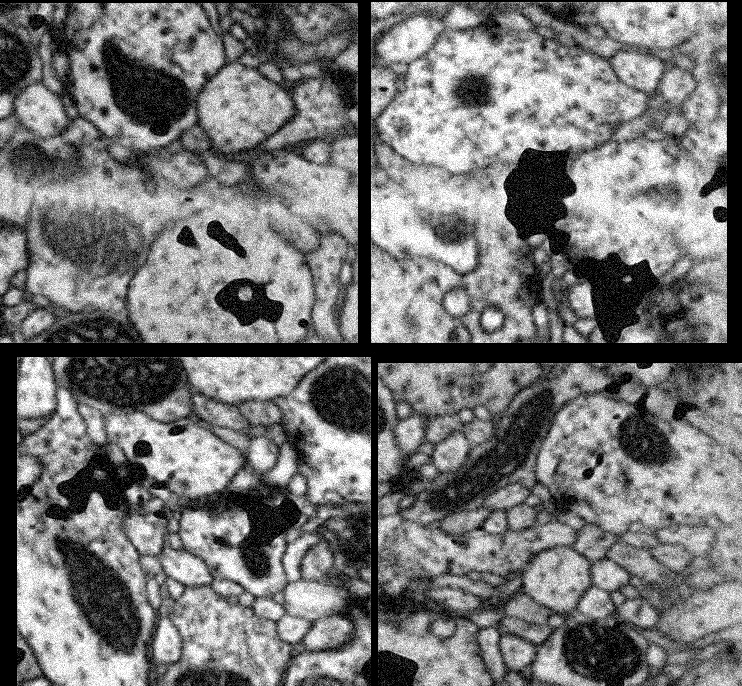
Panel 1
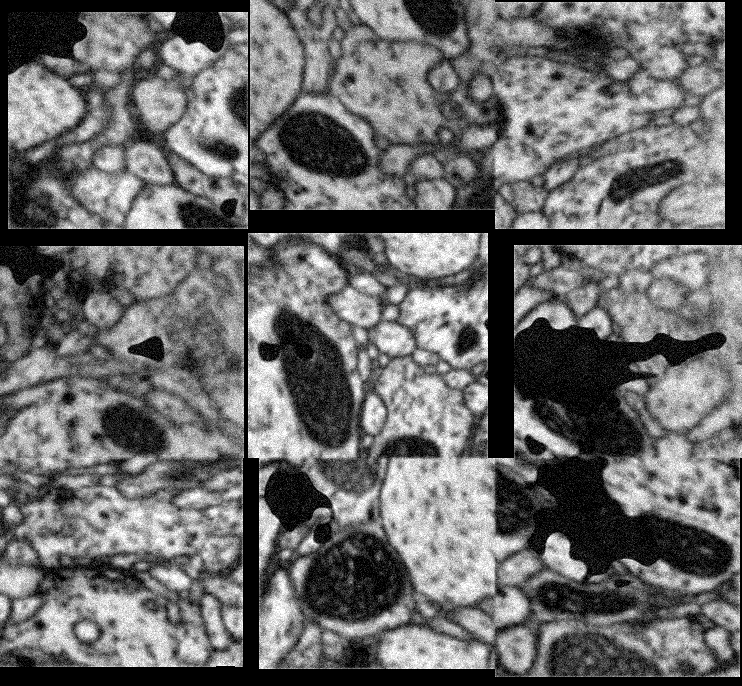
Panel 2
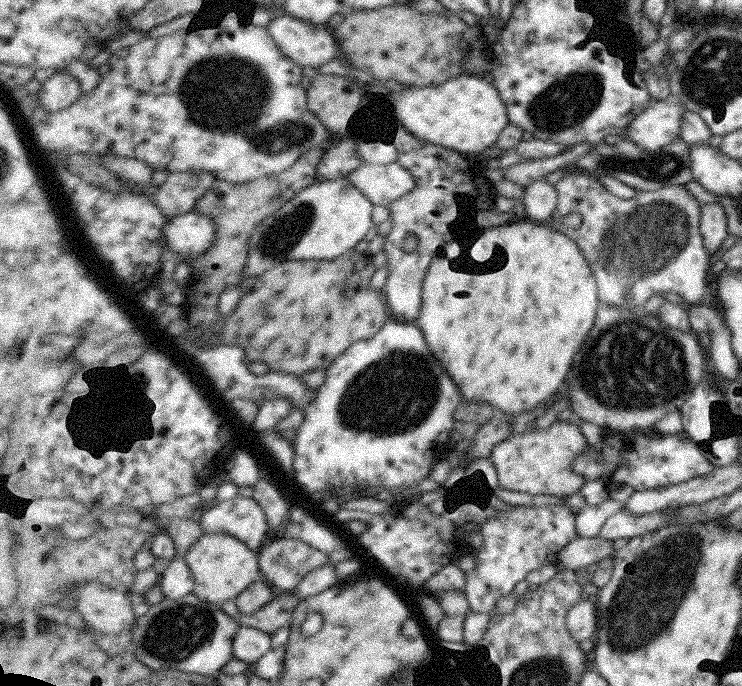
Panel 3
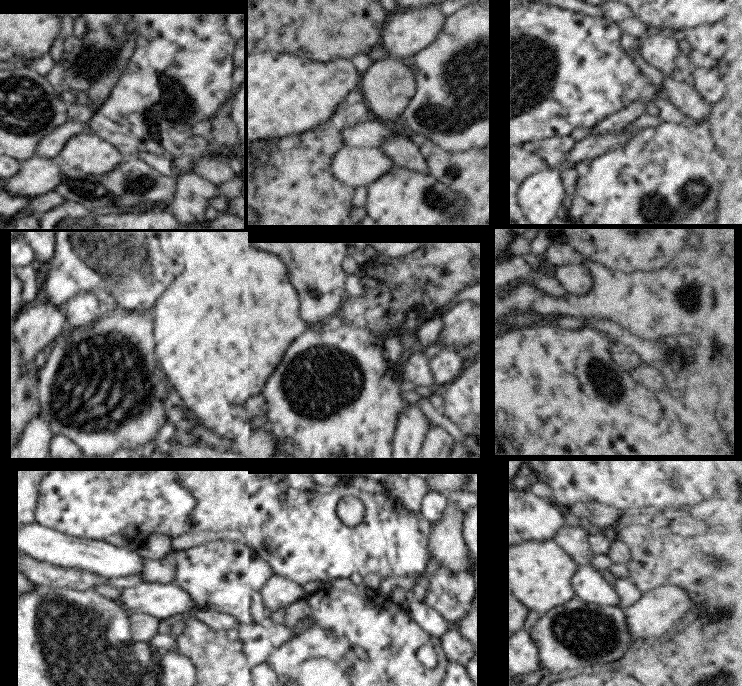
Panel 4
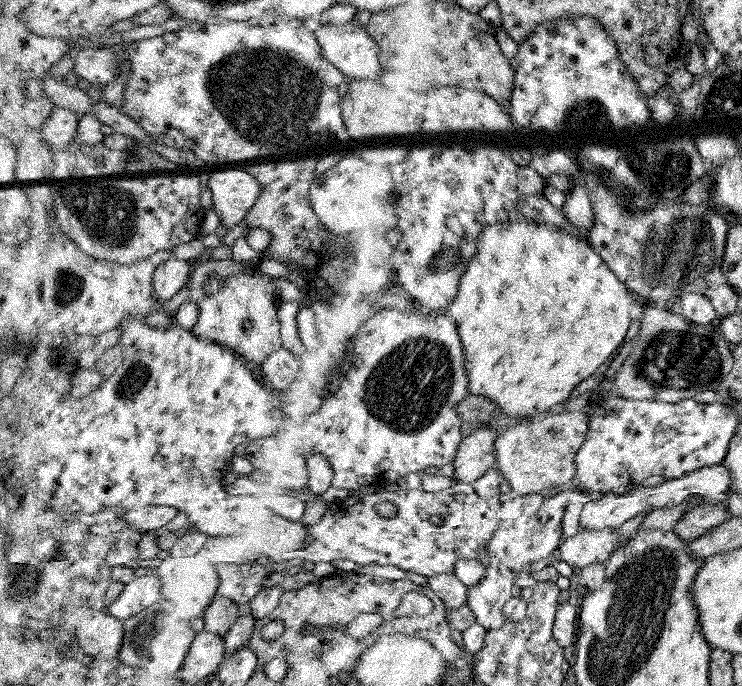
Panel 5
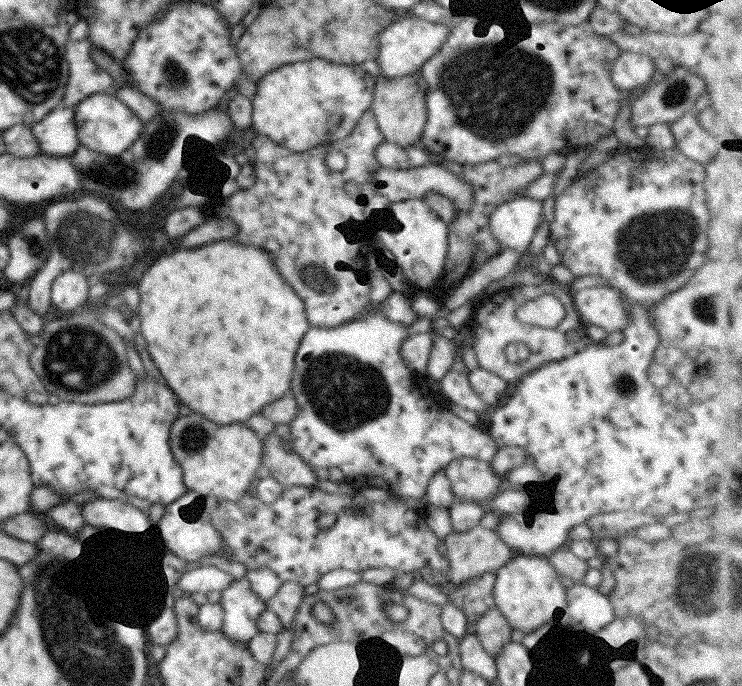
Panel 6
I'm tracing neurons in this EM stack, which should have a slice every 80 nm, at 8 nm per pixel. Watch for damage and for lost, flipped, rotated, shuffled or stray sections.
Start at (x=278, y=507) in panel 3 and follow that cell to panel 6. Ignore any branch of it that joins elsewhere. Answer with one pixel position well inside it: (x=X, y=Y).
(x=470, y=554)

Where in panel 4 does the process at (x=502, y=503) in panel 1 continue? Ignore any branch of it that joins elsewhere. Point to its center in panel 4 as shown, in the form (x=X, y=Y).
(x=435, y=446)

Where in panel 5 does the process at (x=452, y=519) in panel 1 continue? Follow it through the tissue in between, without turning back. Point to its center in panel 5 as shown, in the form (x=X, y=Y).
(x=265, y=453)

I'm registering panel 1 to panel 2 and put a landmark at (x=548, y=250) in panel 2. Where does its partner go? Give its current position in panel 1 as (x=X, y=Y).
(x=546, y=507)

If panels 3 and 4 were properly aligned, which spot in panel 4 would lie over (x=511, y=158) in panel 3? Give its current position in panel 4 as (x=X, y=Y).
(x=221, y=155)

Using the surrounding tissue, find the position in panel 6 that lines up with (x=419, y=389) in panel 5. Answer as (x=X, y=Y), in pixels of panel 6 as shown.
(x=331, y=389)

